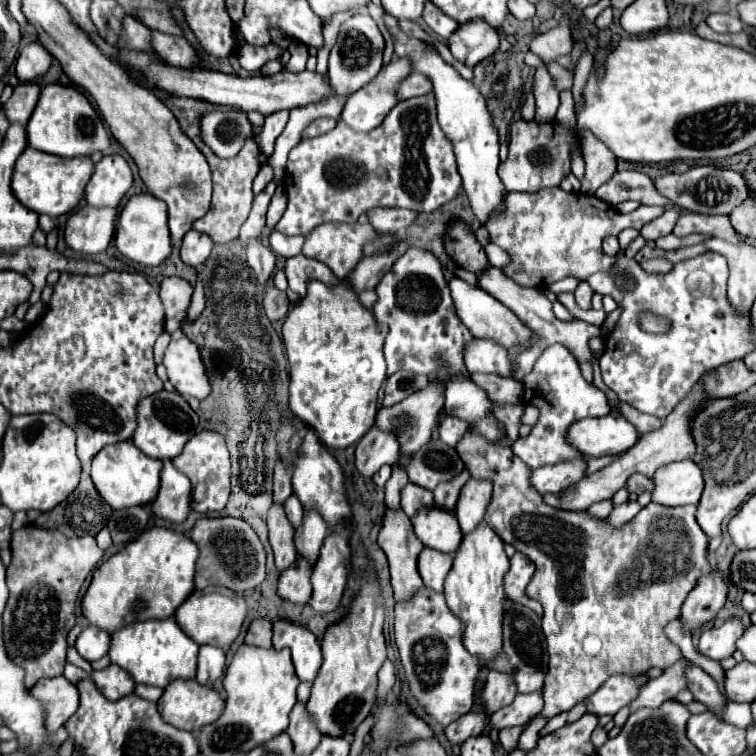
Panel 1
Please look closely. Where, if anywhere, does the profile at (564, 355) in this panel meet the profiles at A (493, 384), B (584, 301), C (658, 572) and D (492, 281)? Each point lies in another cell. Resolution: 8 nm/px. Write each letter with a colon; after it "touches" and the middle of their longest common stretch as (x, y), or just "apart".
A: touches (521, 392)
B: apart
C: touches (521, 459)
D: touches (564, 346)

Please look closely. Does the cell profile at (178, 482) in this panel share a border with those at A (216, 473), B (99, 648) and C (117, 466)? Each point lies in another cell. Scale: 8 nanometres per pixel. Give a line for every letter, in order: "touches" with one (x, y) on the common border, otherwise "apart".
A: touches (188, 478)
B: apart
C: touches (159, 483)

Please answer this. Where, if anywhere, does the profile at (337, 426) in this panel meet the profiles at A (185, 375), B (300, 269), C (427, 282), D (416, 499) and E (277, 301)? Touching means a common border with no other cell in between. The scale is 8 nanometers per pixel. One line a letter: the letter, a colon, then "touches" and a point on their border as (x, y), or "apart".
A: apart
B: touches (320, 282)
C: touches (383, 340)
D: apart
E: touches (286, 315)

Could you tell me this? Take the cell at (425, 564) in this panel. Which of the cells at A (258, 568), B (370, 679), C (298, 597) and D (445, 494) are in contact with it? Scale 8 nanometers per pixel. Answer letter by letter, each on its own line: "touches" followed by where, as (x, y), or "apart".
A: apart
B: apart
C: apart
D: apart

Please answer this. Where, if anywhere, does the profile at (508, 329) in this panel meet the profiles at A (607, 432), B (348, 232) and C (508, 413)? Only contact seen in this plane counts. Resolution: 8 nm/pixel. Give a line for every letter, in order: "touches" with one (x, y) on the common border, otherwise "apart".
A: apart
B: apart
C: apart

